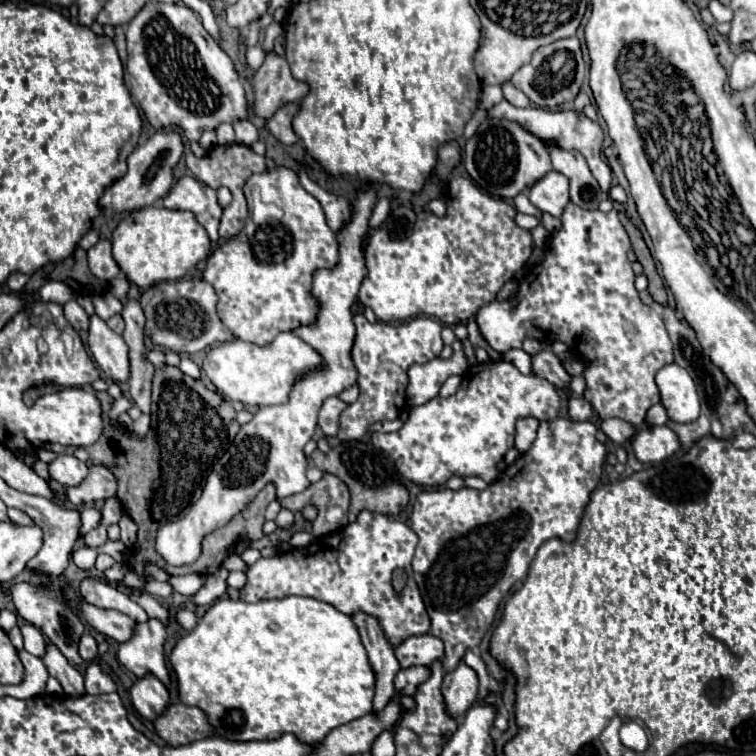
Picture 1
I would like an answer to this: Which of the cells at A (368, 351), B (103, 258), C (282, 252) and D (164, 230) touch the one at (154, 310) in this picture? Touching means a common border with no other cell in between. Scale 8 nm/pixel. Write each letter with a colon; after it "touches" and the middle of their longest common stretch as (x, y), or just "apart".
A: apart
B: apart
C: touches (216, 309)
D: touches (161, 282)

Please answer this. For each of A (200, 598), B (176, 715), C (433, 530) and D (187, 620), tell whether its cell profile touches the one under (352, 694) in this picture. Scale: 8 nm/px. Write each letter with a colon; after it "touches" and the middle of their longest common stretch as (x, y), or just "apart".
A: touches (215, 600)
B: touches (202, 712)
C: apart
D: touches (195, 625)

